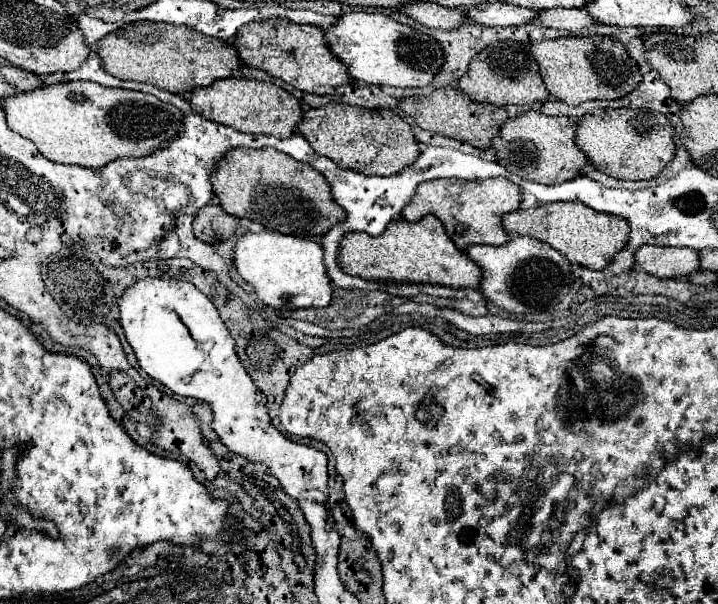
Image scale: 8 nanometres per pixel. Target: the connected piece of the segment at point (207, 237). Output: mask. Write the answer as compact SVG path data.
M207 204L193 220L195 236L207 244L217 244L231 238L239 228L239 220L229 216L221 206Z

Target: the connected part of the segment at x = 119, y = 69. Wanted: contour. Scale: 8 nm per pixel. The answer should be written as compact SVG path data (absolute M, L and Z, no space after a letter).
M133 22L107 34L99 42L99 58L103 60L103 68L121 80L151 82L175 94L189 94L195 88L211 86L213 80L229 78L239 66L239 54L233 44L211 40L193 28L167 22Z

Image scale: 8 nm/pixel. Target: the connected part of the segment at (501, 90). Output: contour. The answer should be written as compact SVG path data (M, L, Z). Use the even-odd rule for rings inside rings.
M497 42L487 46L473 62L471 70L459 78L459 88L475 102L489 102L493 106L507 106L507 104L533 104L549 100L549 92L543 84L539 74L539 66L529 50L527 44L519 42Z

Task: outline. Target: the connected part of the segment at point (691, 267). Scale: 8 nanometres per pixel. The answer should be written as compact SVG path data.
M641 246L635 254L635 262L655 278L683 278L699 270L699 254L691 248Z

